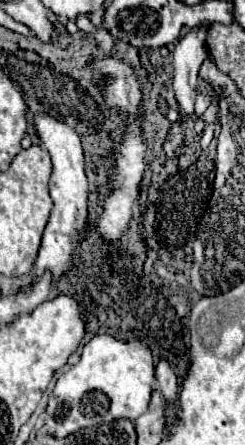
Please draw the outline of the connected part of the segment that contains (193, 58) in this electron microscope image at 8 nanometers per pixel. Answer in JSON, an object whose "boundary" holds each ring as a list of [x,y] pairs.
{"boundary":[[[193,28],[185,38],[179,40],[179,44],[173,50],[173,88],[175,98],[185,114],[193,114],[193,102],[197,94],[197,72],[203,60],[207,58],[205,36],[207,28]]]}

